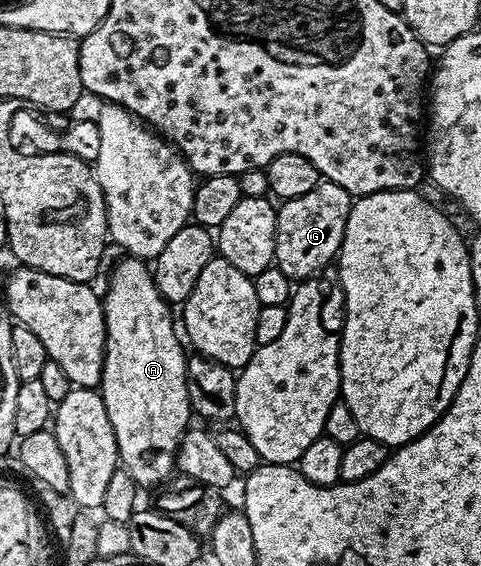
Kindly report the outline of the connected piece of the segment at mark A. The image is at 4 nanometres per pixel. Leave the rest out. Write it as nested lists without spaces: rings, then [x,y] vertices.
[[[124,257],[124,260],[117,265],[112,271],[112,276],[108,279],[108,288],[102,291],[102,302],[104,305],[104,324],[106,325],[106,345],[104,346],[104,372],[100,378],[99,392],[104,398],[106,405],[106,413],[110,417],[110,425],[114,429],[114,437],[118,445],[118,453],[120,454],[119,466],[130,473],[130,477],[134,477],[137,488],[152,487],[155,483],[163,484],[165,481],[173,478],[176,466],[176,450],[180,448],[180,441],[184,438],[185,431],[189,430],[190,421],[193,422],[194,416],[192,406],[190,405],[190,397],[186,393],[186,347],[182,342],[181,336],[178,334],[178,327],[172,324],[172,315],[170,305],[160,296],[156,288],[156,282],[152,280],[152,273],[149,264],[142,259],[133,259]]]

